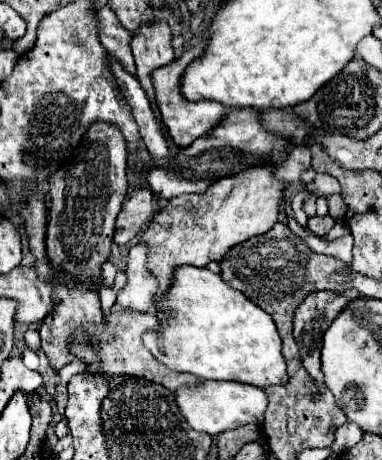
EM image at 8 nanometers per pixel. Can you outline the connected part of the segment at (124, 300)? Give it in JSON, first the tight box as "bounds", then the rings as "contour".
{"bounds":[116,244,158,312],"contour":[[[136,244],[134,248],[130,248],[128,264],[126,264],[128,282],[118,292],[118,298],[116,298],[116,302],[122,308],[134,308],[138,312],[148,312],[154,306],[158,280],[146,266],[146,252],[148,252],[146,244]]]}

